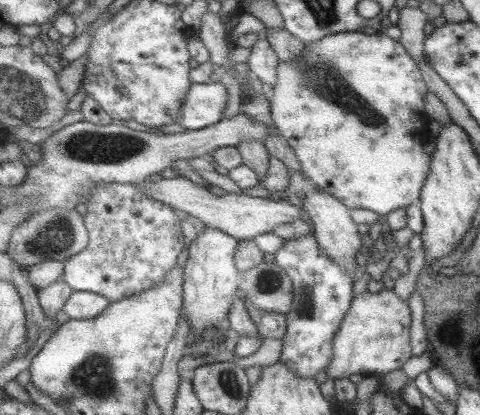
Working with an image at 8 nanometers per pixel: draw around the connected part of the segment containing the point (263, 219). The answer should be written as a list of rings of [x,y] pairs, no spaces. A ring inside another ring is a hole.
[[[179,176],[174,179],[163,179],[156,183],[152,181],[141,182],[139,185],[152,197],[172,205],[178,211],[183,211],[202,219],[208,227],[221,229],[229,235],[238,237],[240,240],[254,240],[264,233],[274,232],[285,223],[291,223],[303,219],[308,213],[305,205],[293,205],[284,198],[274,201],[271,198],[253,197],[253,195],[239,195],[227,193],[224,196],[211,193],[209,187],[199,186],[195,182]]]

